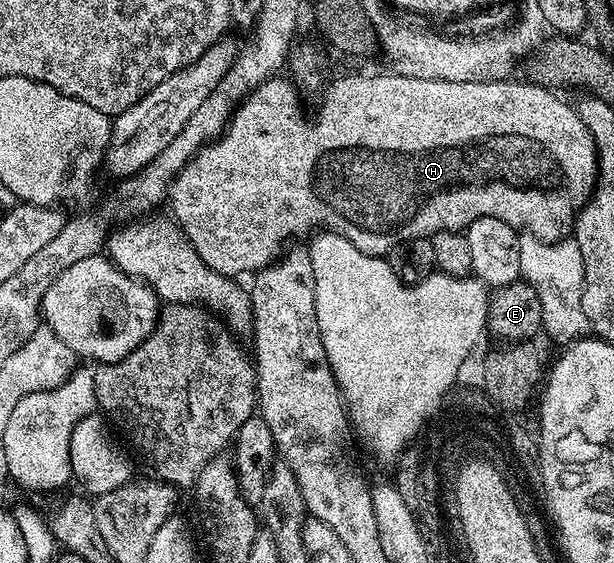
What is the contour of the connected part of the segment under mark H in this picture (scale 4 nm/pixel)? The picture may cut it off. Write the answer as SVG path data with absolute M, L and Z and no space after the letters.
M387 73L388 75L344 75L341 79L336 79L328 88L323 88L324 96L320 99L320 108L316 111L316 119L307 119L304 116L304 107L300 104L301 92L298 90L297 84L288 77L273 77L265 81L262 85L258 85L248 94L247 99L240 100L238 106L233 110L232 117L228 121L228 127L224 134L214 143L207 143L199 153L188 162L178 174L176 180L172 182L166 196L167 202L172 202L171 218L177 227L183 231L188 243L198 253L198 257L202 257L202 261L206 261L206 265L210 265L210 269L214 269L214 273L219 275L227 275L229 277L241 277L249 271L255 273L268 267L271 263L276 262L285 250L287 241L291 235L311 236L317 229L327 228L329 231L337 231L342 237L346 237L358 249L362 249L362 253L367 255L387 256L388 252L393 251L400 243L405 243L411 239L426 239L439 231L464 231L474 221L478 221L478 217L498 217L498 221L506 221L506 225L515 227L517 232L527 233L534 238L541 239L542 242L556 243L565 238L573 230L576 222L576 216L581 207L592 197L593 191L596 190L596 177L598 174L598 160L596 158L596 146L592 140L592 134L588 132L588 126L582 121L579 110L575 106L572 107L564 99L559 99L555 90L546 86L541 86L536 81L530 83L512 83L513 81L487 82L487 83L463 83L462 81L448 80L422 80L417 77L406 77L395 73Z

